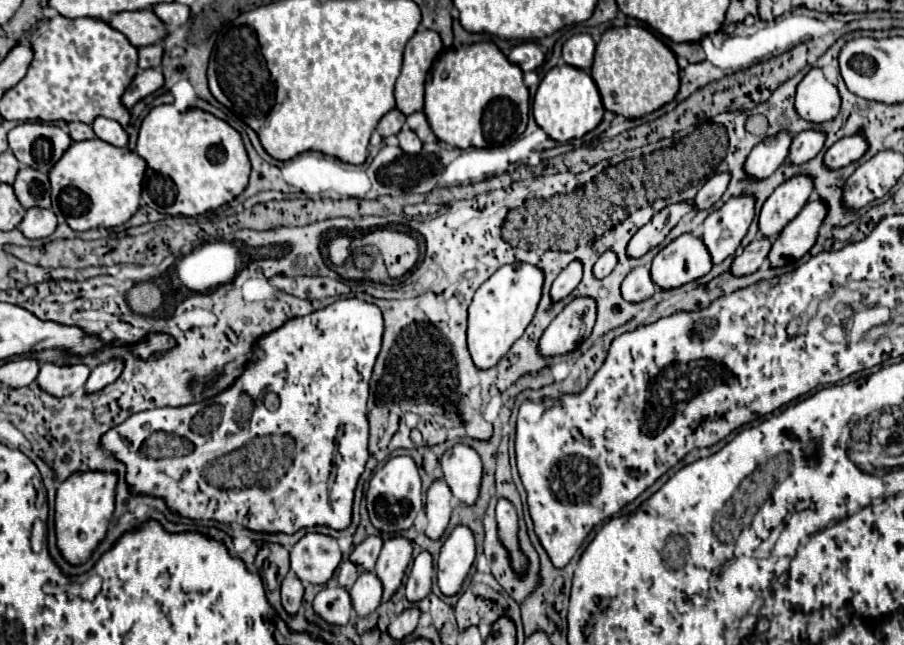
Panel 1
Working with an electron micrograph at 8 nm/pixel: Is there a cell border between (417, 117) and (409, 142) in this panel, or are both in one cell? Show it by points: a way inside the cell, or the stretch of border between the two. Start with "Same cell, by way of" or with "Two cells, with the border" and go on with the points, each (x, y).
Two cells, with the border (406, 123), (420, 137), (420, 140), (424, 142)

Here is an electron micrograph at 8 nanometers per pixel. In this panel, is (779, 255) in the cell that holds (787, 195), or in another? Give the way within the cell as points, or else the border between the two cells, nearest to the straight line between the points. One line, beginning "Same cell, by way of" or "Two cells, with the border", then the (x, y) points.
Two cells, with the border (773, 241), (798, 216), (802, 208), (814, 195)

